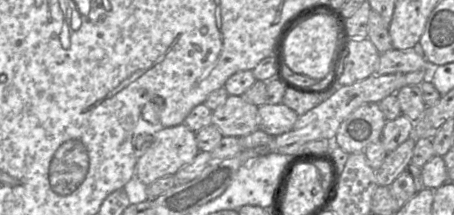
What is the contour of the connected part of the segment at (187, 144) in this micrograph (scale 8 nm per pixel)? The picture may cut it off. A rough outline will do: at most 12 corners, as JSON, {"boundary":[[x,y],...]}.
{"boundary":[[185,124],[164,128],[138,159],[149,186],[175,175],[199,152]]}

